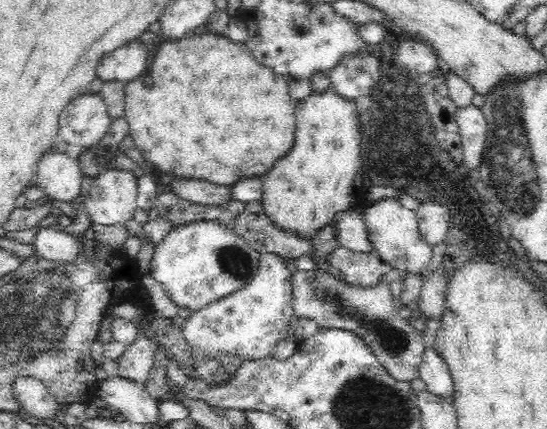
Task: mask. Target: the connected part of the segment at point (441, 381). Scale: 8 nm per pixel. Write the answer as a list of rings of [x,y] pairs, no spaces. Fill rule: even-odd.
[[[433,347],[424,350],[419,378],[425,383],[427,391],[445,399],[452,397],[454,385],[449,368]]]

